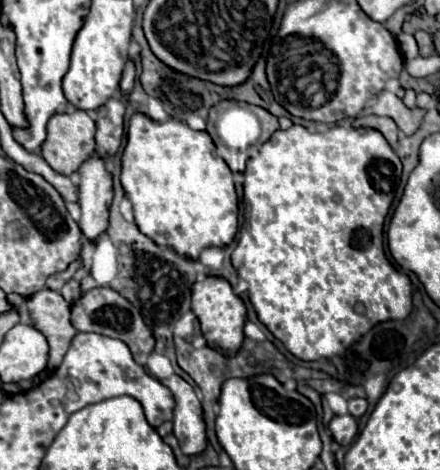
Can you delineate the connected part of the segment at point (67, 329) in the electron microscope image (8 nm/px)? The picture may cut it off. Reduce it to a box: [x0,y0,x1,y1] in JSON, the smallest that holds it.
[27,289,75,369]

